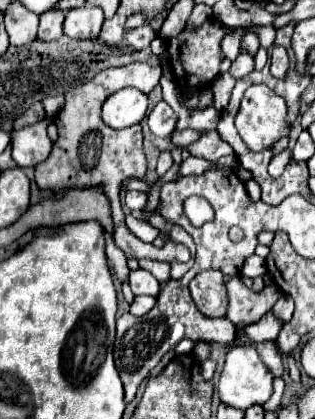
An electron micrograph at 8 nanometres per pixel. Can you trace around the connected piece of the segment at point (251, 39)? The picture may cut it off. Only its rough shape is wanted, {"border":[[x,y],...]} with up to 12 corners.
{"border":[[245,34],[240,50],[247,50],[254,56],[260,43],[257,34]]}

